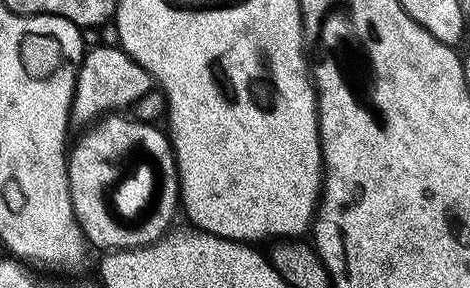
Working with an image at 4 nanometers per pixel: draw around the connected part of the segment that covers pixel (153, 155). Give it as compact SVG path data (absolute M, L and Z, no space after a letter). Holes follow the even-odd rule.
M167 132L161 137L156 133L148 133L148 146L142 151L114 155L116 149L108 149L112 159L120 161L118 167L132 167L132 175L141 177L140 182L121 179L110 189L110 199L102 201L94 195L90 197L90 183L100 179L100 140L95 135L81 145L73 144L68 153L68 182L70 183L70 199L74 207L77 223L82 227L84 240L89 246L100 248L100 251L115 251L117 249L140 249L143 245L152 245L160 240L165 233L173 228L172 220L178 217L180 205L180 176L176 170L176 154L172 152L171 140ZM90 167L94 167L90 175ZM132 181L132 182L128 182Z

